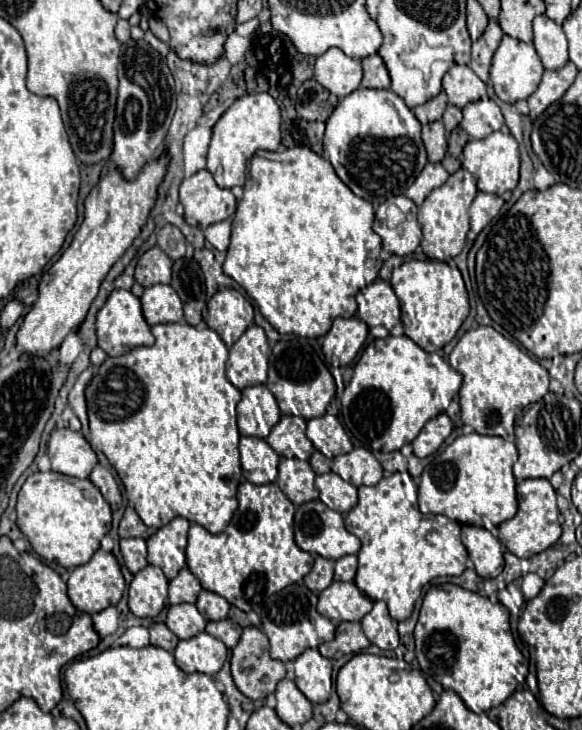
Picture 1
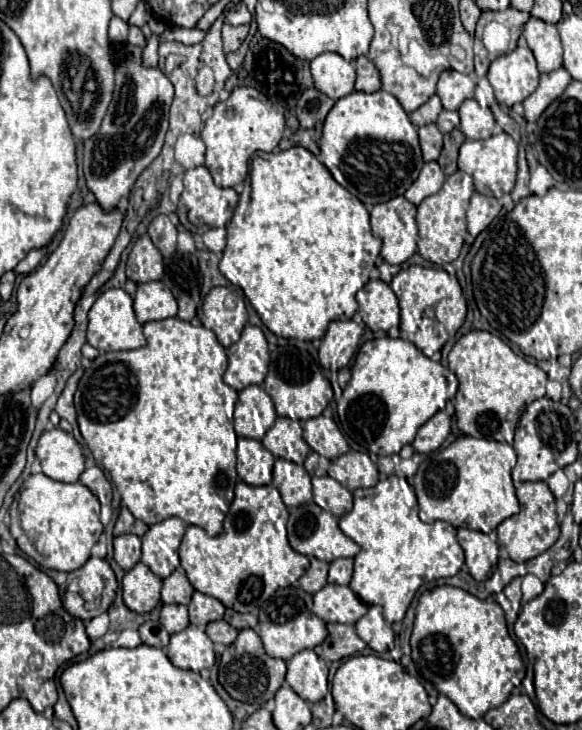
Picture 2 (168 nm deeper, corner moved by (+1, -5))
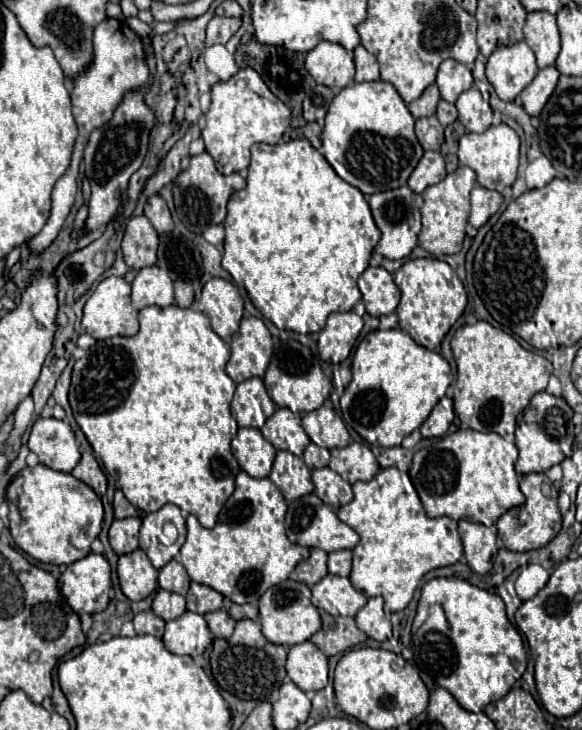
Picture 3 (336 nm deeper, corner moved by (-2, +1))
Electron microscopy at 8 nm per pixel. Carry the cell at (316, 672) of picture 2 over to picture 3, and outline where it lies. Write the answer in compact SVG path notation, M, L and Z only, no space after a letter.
M303 642L289 648L287 676L303 690L317 692L327 686L327 656L313 644Z

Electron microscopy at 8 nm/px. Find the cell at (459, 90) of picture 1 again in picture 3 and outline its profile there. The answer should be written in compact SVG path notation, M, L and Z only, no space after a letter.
M443 60L443 64L439 66L435 84L441 90L443 100L457 102L459 94L473 86L473 74L465 64L457 60Z

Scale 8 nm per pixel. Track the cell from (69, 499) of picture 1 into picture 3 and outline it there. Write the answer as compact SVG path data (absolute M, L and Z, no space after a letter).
M37 464L35 468L25 468L9 484L7 498L11 504L15 504L19 508L19 516L11 516L11 526L9 526L11 536L23 552L27 552L31 558L35 558L39 562L71 564L75 560L81 560L83 556L87 556L91 552L91 542L101 532L101 522L103 522L101 498L87 484L75 480L73 474L57 472L43 464Z

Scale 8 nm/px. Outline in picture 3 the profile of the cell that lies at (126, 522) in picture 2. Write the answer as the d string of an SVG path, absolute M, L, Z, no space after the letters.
M121 490L115 492L115 502L113 502L113 508L115 508L115 518L131 518L131 516L137 516L137 508L133 504L127 502L127 498L123 496Z

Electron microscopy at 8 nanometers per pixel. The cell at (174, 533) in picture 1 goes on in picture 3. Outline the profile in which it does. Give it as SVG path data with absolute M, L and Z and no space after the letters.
M165 504L159 512L147 514L139 532L139 548L159 570L179 554L186 540L186 520L175 504Z

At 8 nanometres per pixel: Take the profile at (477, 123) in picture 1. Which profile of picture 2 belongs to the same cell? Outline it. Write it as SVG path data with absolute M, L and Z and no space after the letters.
M464 100L458 108L460 130L470 140L490 138L494 132L494 116L488 108L480 108L476 100Z

